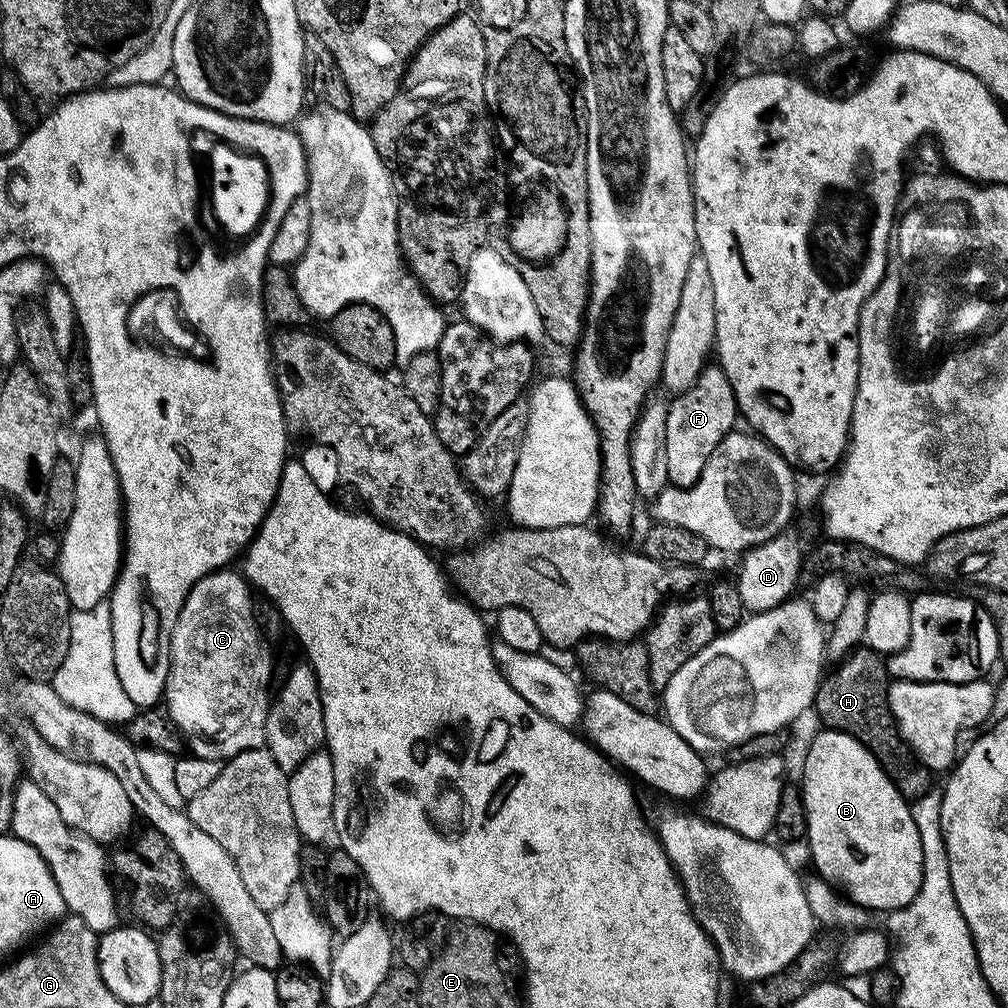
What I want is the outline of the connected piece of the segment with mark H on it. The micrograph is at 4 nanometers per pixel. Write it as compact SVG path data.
M857 646L833 668L836 669L832 673L829 671L821 679L820 687L816 692L814 713L816 712L817 718L824 723L821 725L833 732L850 734L855 740L862 742L862 746L866 746L866 750L870 750L870 754L874 754L874 758L882 766L882 770L890 778L890 782L894 782L894 786L904 795L905 800L915 802L918 798L925 796L933 787L932 779L934 776L927 766L920 761L919 756L913 752L911 746L905 742L900 734L899 726L896 725L896 719L890 710L890 702L888 701L890 677L885 657L873 648Z

